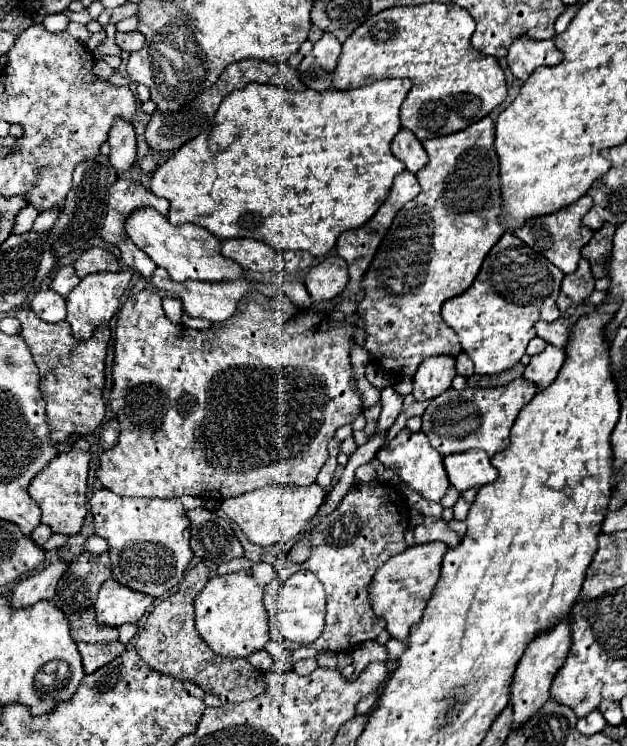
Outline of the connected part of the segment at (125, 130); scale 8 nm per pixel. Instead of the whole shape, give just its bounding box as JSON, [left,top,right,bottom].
[110,118,136,170]

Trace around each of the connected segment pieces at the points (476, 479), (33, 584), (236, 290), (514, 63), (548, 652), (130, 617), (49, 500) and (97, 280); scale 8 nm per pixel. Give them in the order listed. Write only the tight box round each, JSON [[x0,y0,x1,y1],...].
[[444,450,498,492],[10,562,70,606],[152,268,252,322],[508,36,562,80],[510,620,570,730],[94,578,154,628],[28,440,91,536],[66,270,132,340]]

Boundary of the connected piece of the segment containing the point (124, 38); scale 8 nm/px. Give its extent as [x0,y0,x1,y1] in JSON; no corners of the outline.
[116,30,144,52]

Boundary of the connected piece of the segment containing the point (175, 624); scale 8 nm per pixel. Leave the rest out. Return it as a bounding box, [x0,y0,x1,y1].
[134,564,264,706]

